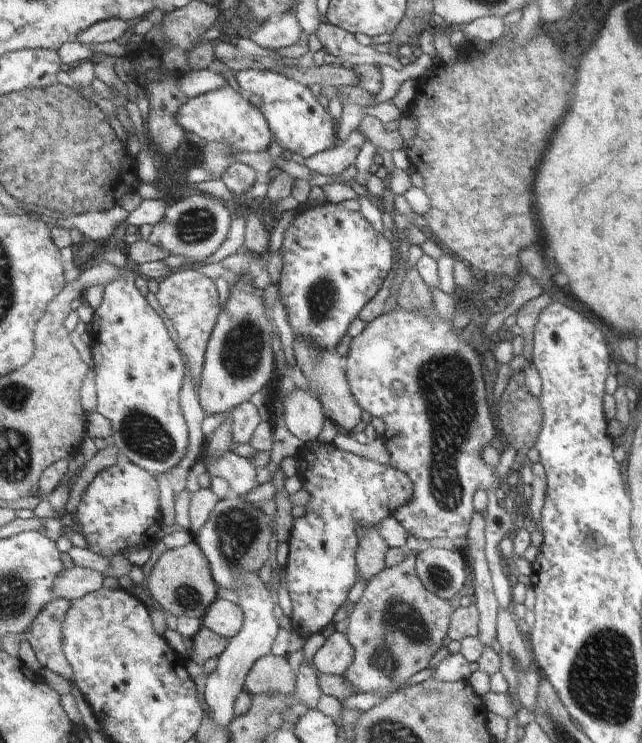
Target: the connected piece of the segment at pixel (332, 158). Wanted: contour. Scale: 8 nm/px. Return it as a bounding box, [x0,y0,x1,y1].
[304,129,366,176]

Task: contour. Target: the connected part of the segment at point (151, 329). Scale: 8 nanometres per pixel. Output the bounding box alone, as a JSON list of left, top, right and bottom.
[87,265,190,476]

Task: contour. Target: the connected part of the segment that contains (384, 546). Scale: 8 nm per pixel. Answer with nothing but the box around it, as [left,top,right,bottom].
[358,528,391,583]

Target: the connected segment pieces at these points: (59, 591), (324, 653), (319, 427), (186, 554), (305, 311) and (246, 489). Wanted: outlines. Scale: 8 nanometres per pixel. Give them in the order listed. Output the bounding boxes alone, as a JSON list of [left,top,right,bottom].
[[56,566,106,601],[313,631,356,676],[284,390,328,441],[147,540,220,620],[280,203,398,353],[205,452,262,496]]

